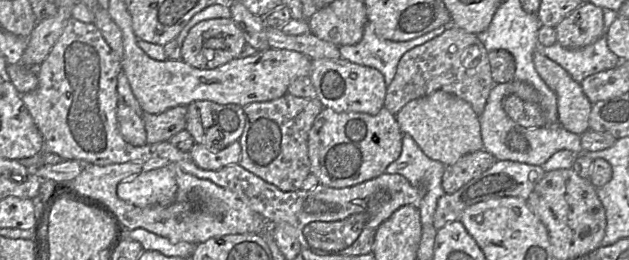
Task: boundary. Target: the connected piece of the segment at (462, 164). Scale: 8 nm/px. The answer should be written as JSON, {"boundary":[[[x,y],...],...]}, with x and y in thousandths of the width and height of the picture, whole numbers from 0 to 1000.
{"boundary":[[[769,569],[734,600],[725,627],[711,635],[703,681],[707,742],[722,742],[754,681],[774,654],[789,612]]]}

